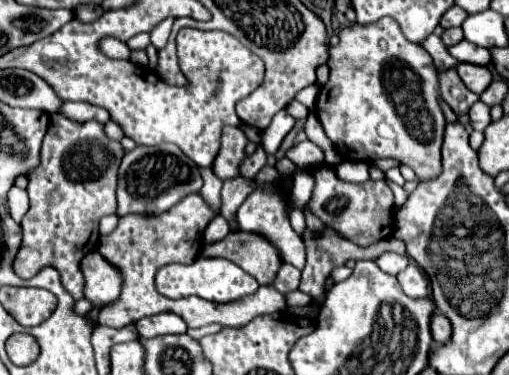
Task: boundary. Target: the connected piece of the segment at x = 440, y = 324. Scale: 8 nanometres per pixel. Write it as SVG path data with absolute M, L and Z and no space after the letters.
M436 313L436 315L432 317L432 335L434 335L436 343L448 343L448 341L450 341L452 325L450 325L450 321L448 321L444 315L440 315L440 313Z

